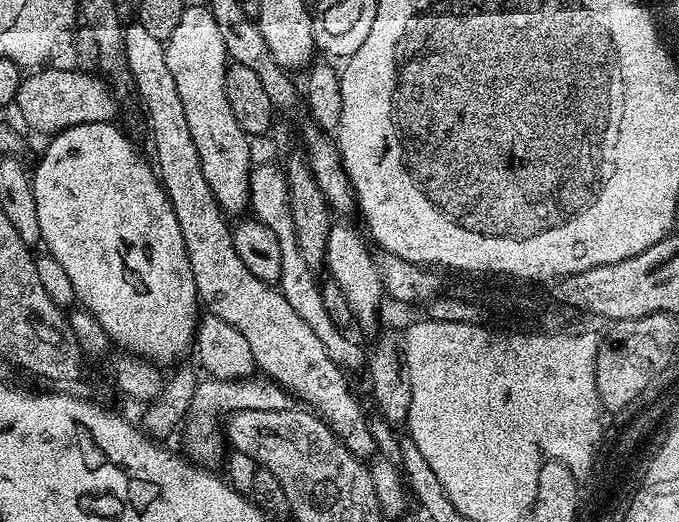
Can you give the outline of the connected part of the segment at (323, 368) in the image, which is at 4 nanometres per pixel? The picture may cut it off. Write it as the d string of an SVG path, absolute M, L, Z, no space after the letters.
M139 22L129 23L124 30L124 52L128 56L128 74L131 83L136 83L136 92L148 111L148 128L152 131L152 148L156 151L154 168L164 185L164 192L172 204L174 214L178 218L178 226L182 226L182 238L186 242L186 254L190 258L190 270L194 270L194 282L196 283L196 295L199 303L204 304L211 315L222 318L222 322L230 322L246 343L250 346L250 354L254 358L257 369L265 377L271 378L277 384L296 392L301 396L303 403L312 412L331 426L336 437L355 454L361 458L377 455L377 442L372 436L372 429L368 424L364 425L364 412L348 385L345 369L334 363L326 349L322 346L322 340L314 334L302 322L302 317L286 302L286 298L280 292L279 287L254 277L246 270L245 263L238 258L230 224L227 224L226 213L218 206L214 194L210 190L210 184L206 182L206 176L202 174L202 162L198 158L198 148L194 146L194 138L190 138L190 126L186 123L186 110L182 110L182 98L178 98L178 85L170 74L170 66L166 66L166 54L164 53L165 41L154 38L154 34L146 31L146 26Z

